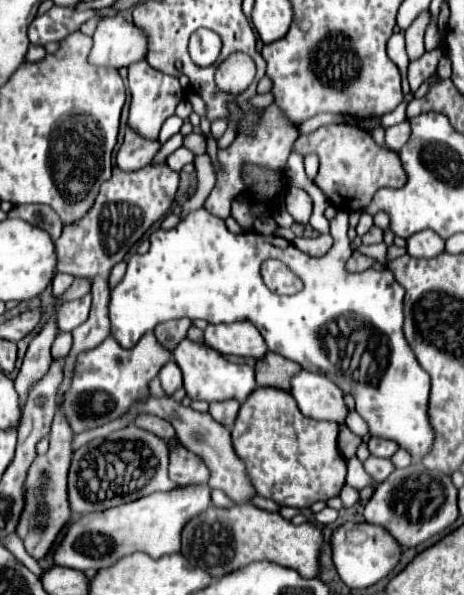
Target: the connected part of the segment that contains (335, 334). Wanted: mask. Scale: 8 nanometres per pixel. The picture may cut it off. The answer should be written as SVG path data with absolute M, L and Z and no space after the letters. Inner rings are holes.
M205 208L195 209L195 211L189 211L185 215L185 219L179 221L179 225L175 229L169 229L169 231L155 231L151 235L151 249L145 253L145 255L133 255L129 261L127 261L127 273L125 277L121 279L121 283L111 291L111 301L109 301L109 319L111 319L111 337L125 349L131 349L145 333L153 331L155 325L163 323L163 321L171 321L171 319L181 319L181 317L189 317L189 319L205 319L207 323L235 323L235 321L251 321L259 333L263 335L269 351L275 351L275 353L281 353L283 357L299 363L301 367L309 369L309 371L317 371L317 373L323 373L327 375L329 379L335 381L335 385L343 391L343 393L351 393L357 407L355 411L367 421L369 425L369 435L375 435L375 437L383 437L383 439L393 439L399 443L401 449L405 449L407 453L411 453L413 461L415 463L421 463L423 457L431 451L433 447L433 439L435 439L435 431L429 423L429 375L417 365L417 359L413 355L413 351L409 349L411 345L407 343L405 335L403 335L403 297L405 297L405 289L395 281L393 273L389 269L385 271L375 271L375 269L367 269L363 273L349 273L343 269L345 261L351 257L351 247L349 247L349 237L347 237L347 227L349 227L349 213L347 211L341 211L337 209L337 215L331 219L331 235L335 239L333 247L329 249L327 255L319 257L319 259L313 259L305 253L301 253L299 249L295 249L293 243L281 239L281 237L275 237L275 235L261 235L261 233L231 233L227 227L225 227L225 221L207 213ZM265 259L283 259L283 263L287 263L287 267L303 281L303 291L295 293L295 295L273 295L261 275L259 275L259 267Z

